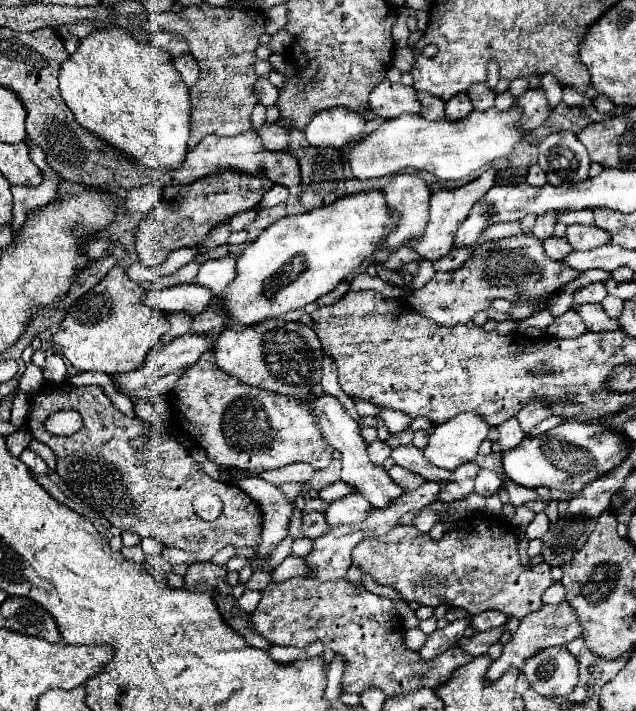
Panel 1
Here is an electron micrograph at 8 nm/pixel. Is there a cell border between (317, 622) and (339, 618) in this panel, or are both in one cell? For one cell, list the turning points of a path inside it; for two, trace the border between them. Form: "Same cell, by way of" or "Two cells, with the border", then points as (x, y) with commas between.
Same cell, by way of (328, 621)

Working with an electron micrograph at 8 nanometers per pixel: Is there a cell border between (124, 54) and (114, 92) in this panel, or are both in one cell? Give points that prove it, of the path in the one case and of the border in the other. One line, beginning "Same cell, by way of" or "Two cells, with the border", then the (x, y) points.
Same cell, by way of (121, 75)

